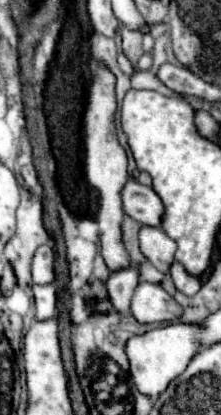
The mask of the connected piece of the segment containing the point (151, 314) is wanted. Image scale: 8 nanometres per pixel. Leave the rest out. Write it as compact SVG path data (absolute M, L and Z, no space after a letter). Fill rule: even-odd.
M141 282L133 294L131 314L141 324L161 324L181 318L183 308L159 284Z

